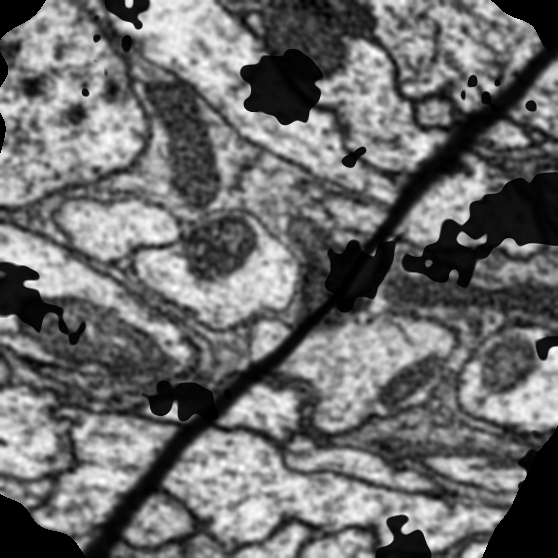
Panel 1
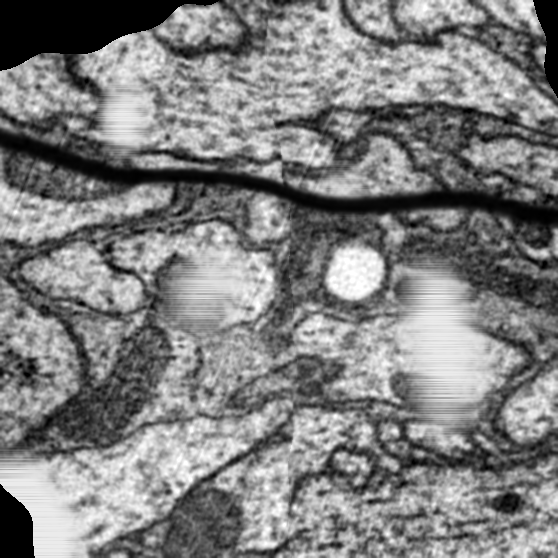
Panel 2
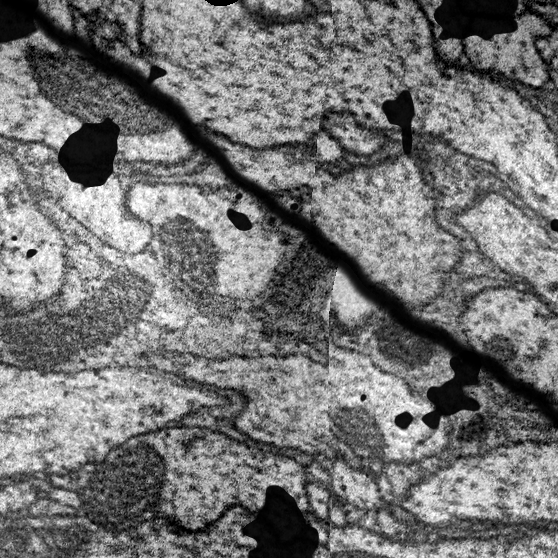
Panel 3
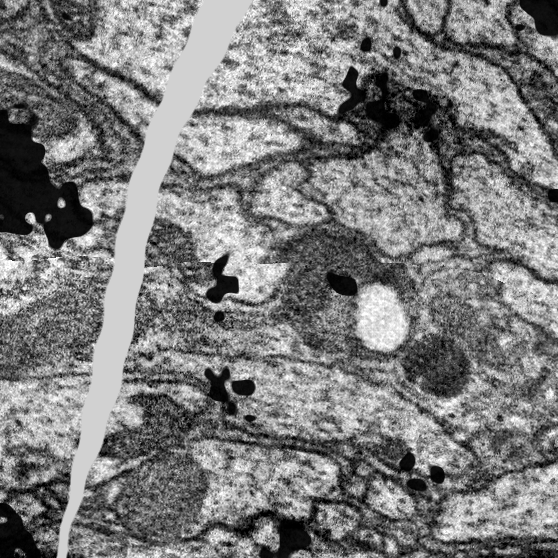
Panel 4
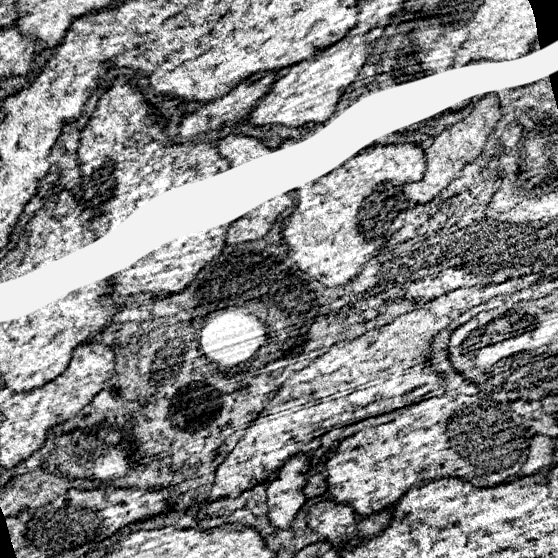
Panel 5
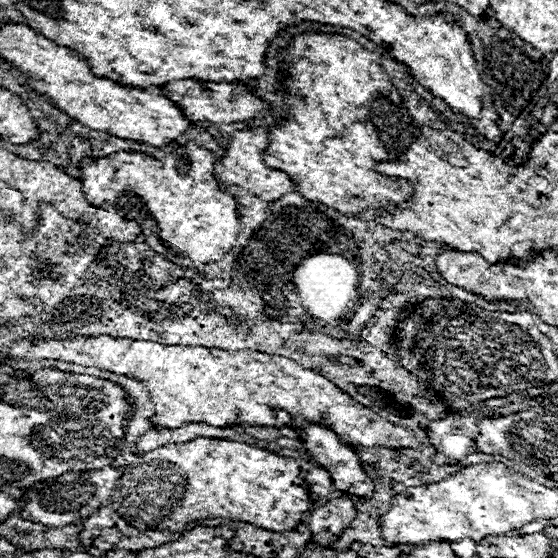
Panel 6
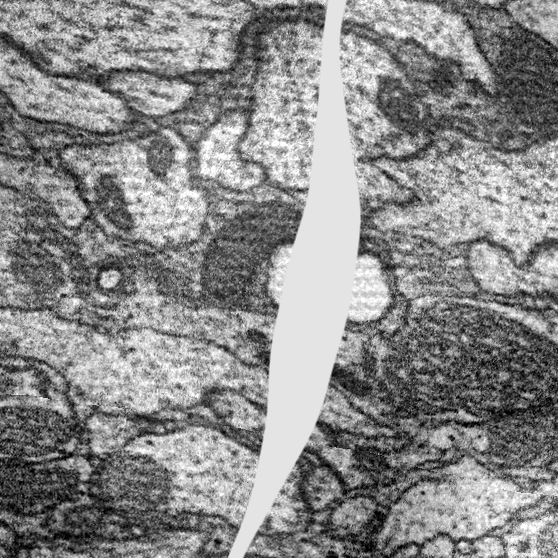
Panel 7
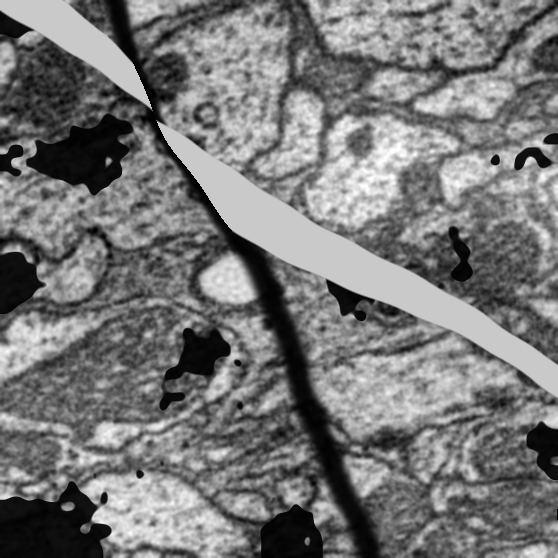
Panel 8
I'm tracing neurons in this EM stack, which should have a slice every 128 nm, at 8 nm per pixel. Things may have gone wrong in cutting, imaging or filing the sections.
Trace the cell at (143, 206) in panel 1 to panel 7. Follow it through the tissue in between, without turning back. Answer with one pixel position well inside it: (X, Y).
(30, 177)

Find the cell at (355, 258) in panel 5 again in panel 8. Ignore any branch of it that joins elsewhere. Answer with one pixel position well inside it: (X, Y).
(375, 164)

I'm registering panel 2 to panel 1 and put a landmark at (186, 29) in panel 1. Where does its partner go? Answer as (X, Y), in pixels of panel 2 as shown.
(107, 495)

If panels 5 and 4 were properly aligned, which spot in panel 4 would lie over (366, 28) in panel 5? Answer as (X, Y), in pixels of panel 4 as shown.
(87, 92)

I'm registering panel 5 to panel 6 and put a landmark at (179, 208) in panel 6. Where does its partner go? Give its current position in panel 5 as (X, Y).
(341, 204)

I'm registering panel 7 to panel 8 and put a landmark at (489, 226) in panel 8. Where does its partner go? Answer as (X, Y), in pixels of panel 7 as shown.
(44, 233)

